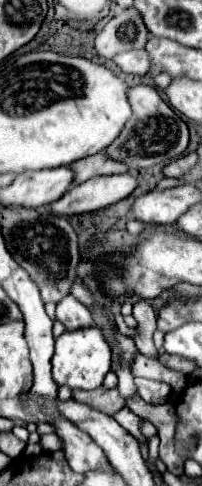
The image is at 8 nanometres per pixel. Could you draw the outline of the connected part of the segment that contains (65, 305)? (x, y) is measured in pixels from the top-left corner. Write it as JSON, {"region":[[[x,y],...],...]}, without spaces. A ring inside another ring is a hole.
{"region":[[[66,295],[58,307],[56,307],[56,319],[62,321],[62,325],[68,329],[68,331],[74,331],[78,327],[88,327],[88,323],[92,325],[92,315],[90,311],[78,301],[74,299],[72,295]]]}

